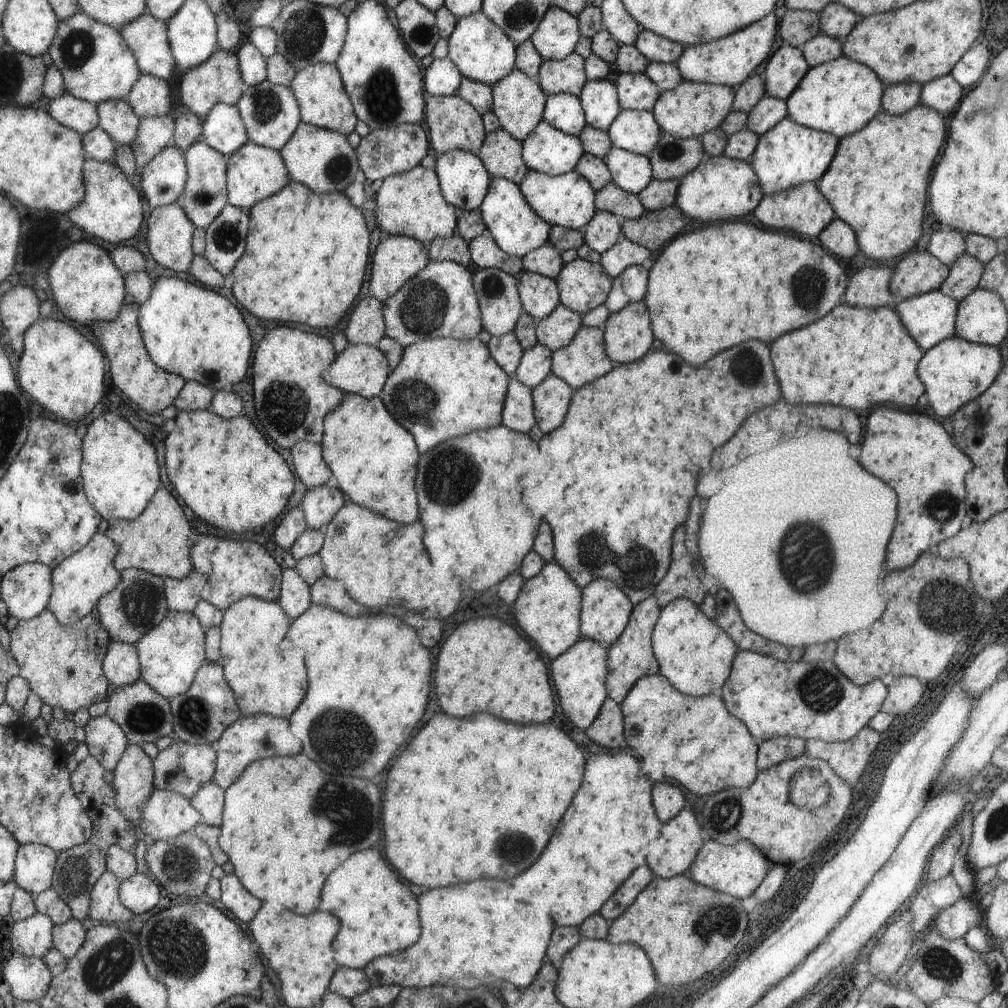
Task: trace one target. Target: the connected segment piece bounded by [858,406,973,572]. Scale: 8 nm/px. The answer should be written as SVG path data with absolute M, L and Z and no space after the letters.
M882 406L866 420L868 436L864 436L858 460L897 494L897 523L887 544L885 568L900 572L967 524L964 477L972 470L973 462L927 415Z

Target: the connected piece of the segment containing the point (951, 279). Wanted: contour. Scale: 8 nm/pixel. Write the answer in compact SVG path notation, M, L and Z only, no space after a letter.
M965 252L949 265L948 276L939 291L951 296L959 303L979 287L982 273L983 264Z

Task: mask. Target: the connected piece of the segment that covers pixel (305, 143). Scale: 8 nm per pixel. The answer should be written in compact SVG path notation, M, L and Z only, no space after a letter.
M303 122L287 146L280 150L291 181L324 194L343 193L354 182L354 176L358 172L356 152L342 133L316 128L315 125Z

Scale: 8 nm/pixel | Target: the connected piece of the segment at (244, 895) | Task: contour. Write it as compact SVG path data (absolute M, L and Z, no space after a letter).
M224 876L220 883L222 890L220 902L222 902L222 906L230 914L234 914L234 917L238 918L238 920L251 923L260 911L262 902L258 898L254 898L254 894L248 892L238 876Z

